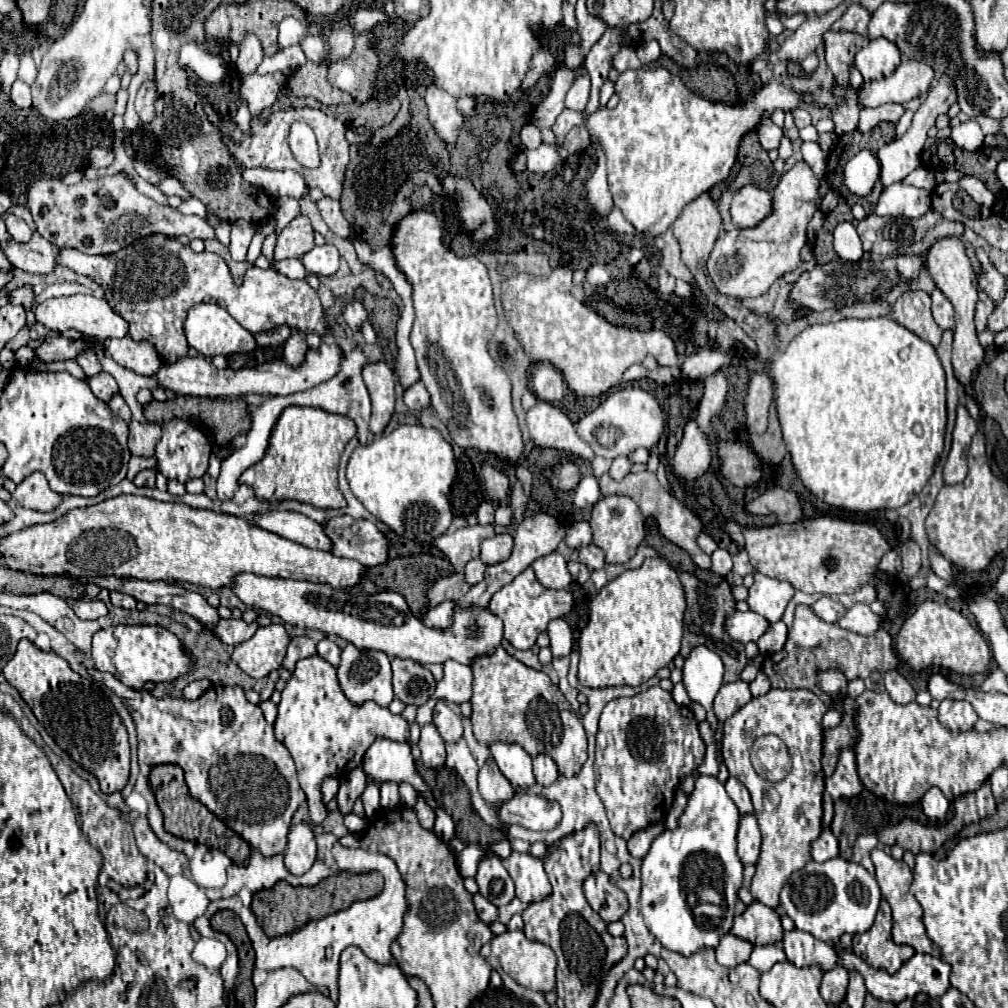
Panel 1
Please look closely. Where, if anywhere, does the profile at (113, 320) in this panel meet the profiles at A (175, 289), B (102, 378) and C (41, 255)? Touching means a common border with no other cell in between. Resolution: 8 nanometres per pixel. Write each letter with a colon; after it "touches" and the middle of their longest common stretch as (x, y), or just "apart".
A: touches (116, 313)
B: apart
C: apart

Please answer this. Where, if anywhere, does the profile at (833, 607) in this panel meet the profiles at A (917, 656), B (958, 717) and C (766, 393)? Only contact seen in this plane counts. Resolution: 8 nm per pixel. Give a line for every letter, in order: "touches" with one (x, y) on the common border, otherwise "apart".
A: apart
B: apart
C: apart

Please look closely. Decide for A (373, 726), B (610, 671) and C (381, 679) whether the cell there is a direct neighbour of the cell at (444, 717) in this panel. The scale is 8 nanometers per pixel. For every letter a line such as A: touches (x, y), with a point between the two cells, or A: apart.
A: apart
B: apart
C: apart

